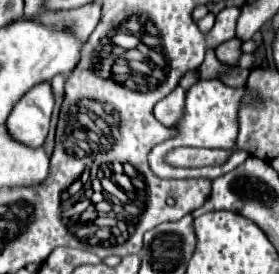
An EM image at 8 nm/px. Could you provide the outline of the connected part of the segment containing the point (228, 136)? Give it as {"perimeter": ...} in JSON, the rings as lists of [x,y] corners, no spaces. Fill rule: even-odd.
{"perimeter":[[[198,80],[188,92],[186,92],[186,106],[184,106],[184,112],[182,112],[182,118],[174,124],[174,128],[178,130],[178,134],[158,146],[152,148],[152,152],[148,154],[148,164],[152,168],[152,172],[160,178],[208,178],[208,180],[214,180],[222,174],[228,174],[232,172],[234,168],[238,168],[246,158],[248,154],[246,152],[240,152],[236,150],[234,142],[236,142],[236,136],[238,136],[238,110],[242,106],[252,106],[256,100],[256,92],[246,86],[242,88],[232,88],[232,86],[226,86],[222,82],[210,82],[210,80]],[[178,146],[196,146],[196,148],[228,148],[228,150],[234,150],[232,156],[228,158],[226,164],[222,166],[216,166],[214,170],[188,170],[188,168],[172,168],[172,166],[166,166],[164,164],[164,156],[168,150],[172,148],[178,148]]]}

